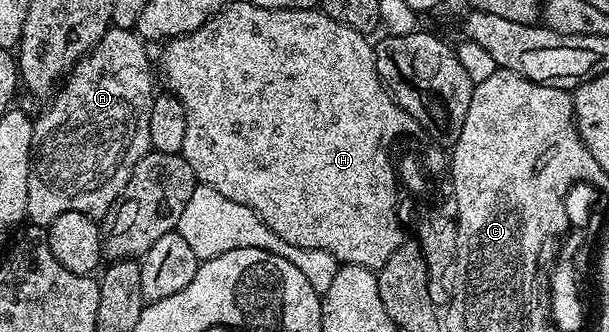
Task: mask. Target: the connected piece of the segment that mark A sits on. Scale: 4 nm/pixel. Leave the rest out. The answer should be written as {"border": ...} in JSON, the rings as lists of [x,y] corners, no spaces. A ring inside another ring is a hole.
{"border":[[[110,27],[103,35],[103,39],[99,39],[96,47],[91,52],[86,53],[73,66],[71,76],[56,90],[55,96],[48,102],[48,105],[50,104],[49,110],[41,118],[38,116],[34,120],[33,156],[29,163],[27,207],[25,208],[26,218],[32,224],[48,227],[52,225],[55,219],[59,219],[59,215],[63,215],[67,211],[79,211],[94,219],[104,218],[105,214],[116,203],[117,197],[121,194],[123,187],[127,183],[127,179],[131,179],[131,171],[135,171],[135,163],[139,163],[139,159],[143,159],[146,153],[150,152],[151,146],[149,144],[148,131],[150,128],[151,107],[155,98],[155,90],[153,91],[153,77],[149,74],[149,53],[145,48],[147,48],[146,42],[138,37],[133,29]]]}

